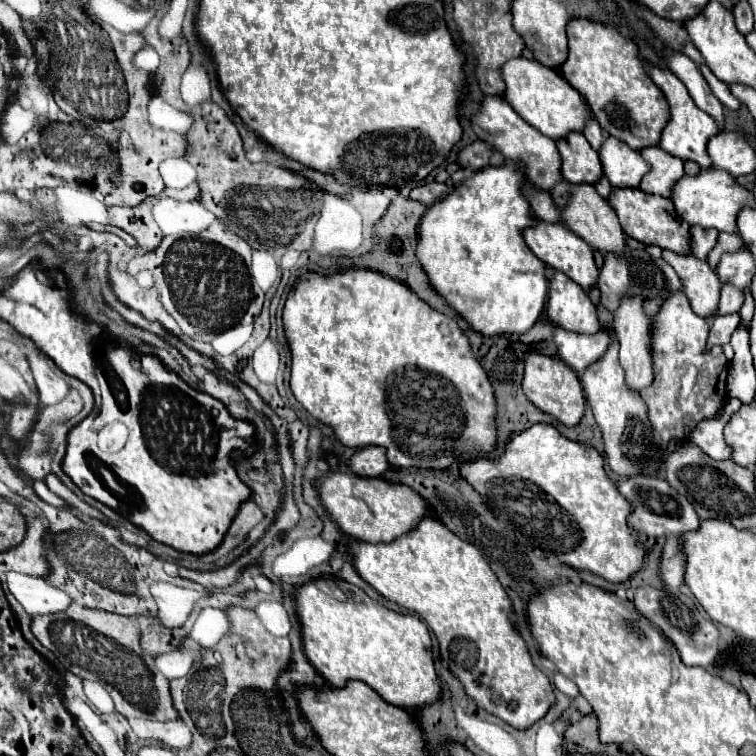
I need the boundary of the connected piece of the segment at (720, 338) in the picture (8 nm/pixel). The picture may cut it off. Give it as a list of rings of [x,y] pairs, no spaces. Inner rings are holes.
[[[738,313],[722,315],[722,317],[714,319],[714,323],[710,327],[710,337],[708,337],[710,345],[726,345],[726,343],[730,343],[730,337],[738,329],[738,323],[740,323]]]

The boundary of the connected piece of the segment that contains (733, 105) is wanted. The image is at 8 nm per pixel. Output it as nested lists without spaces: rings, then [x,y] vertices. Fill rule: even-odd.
[[[702,65],[702,67],[700,67],[700,71],[702,71],[704,79],[708,81],[710,91],[720,99],[720,103],[724,103],[724,107],[728,107],[728,109],[732,109],[732,111],[738,111],[742,103],[740,103],[740,101],[730,93],[728,85],[726,85],[726,83],[722,83],[720,79],[716,79],[716,75],[714,75],[706,65]]]

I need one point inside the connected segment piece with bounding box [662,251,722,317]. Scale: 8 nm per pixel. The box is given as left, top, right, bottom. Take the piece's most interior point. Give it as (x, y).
(701, 285)

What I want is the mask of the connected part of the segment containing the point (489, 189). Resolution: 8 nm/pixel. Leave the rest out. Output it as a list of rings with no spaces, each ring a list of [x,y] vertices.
[[[522,163],[484,167],[458,185],[450,195],[430,205],[420,221],[416,255],[424,271],[428,271],[430,283],[434,283],[434,289],[472,325],[472,329],[488,337],[528,331],[538,321],[546,303],[546,265],[536,259],[522,239],[522,231],[534,225],[530,203],[522,195],[522,187],[526,185],[528,177]]]

